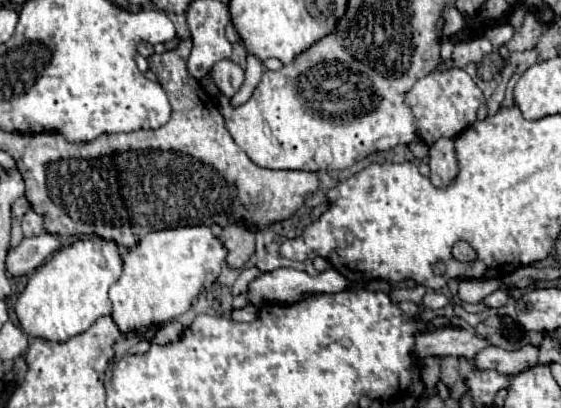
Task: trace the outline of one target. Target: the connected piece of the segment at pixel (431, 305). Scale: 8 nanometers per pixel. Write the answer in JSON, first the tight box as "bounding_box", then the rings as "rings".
{"bounding_box":[422,290,449,310],"rings":[[[428,290],[422,299],[422,304],[426,309],[436,310],[445,307],[449,300],[438,291]]]}

